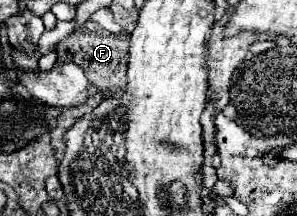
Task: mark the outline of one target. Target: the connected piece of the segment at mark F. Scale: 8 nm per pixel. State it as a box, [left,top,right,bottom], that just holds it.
[55,20,129,96]

